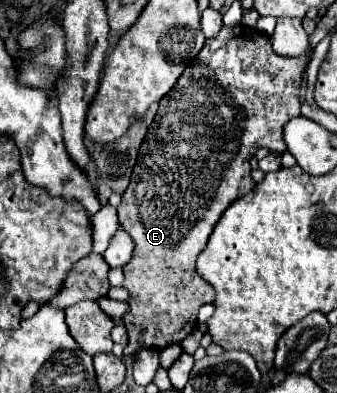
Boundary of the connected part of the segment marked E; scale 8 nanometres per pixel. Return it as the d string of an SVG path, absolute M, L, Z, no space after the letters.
M223 27L217 37L205 41L195 61L159 101L159 111L141 143L131 183L117 207L119 223L135 243L133 257L123 267L123 287L129 291L129 311L123 317L129 345L123 351L123 359L133 357L143 347L163 349L171 343L181 343L195 329L199 307L213 301L215 291L197 275L195 259L205 249L223 211L255 187L249 175L249 159L255 151L259 147L287 149L283 127L299 115L299 87L305 67L305 55L293 59L275 55L269 37L261 37L251 27Z

